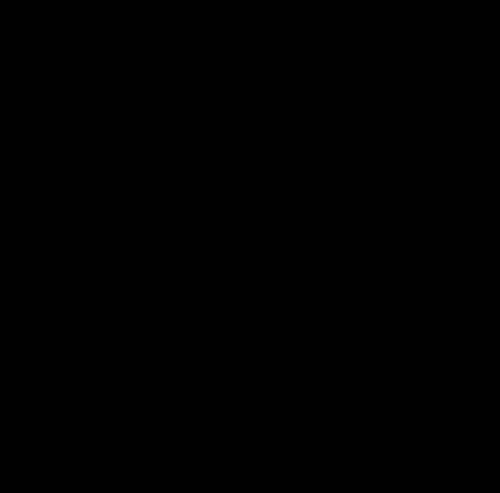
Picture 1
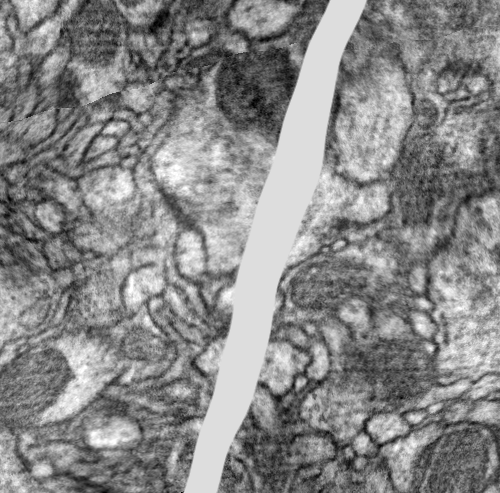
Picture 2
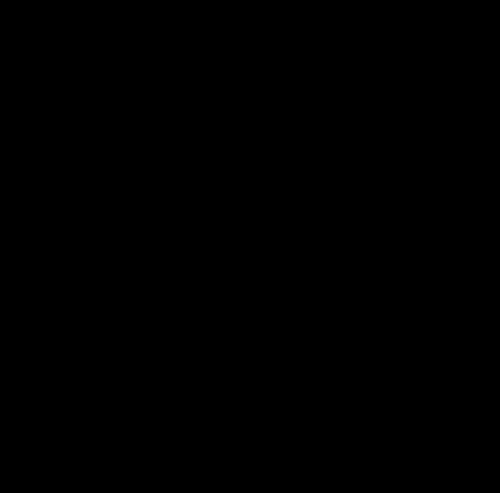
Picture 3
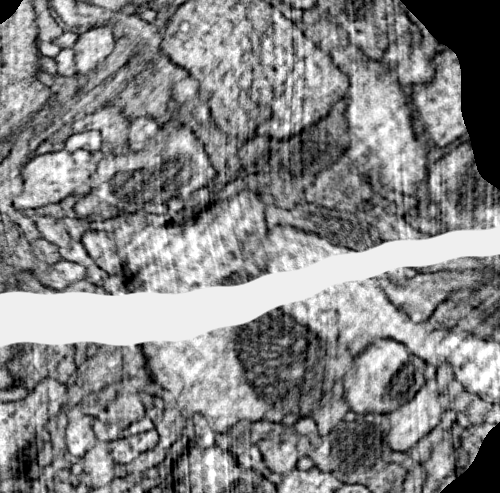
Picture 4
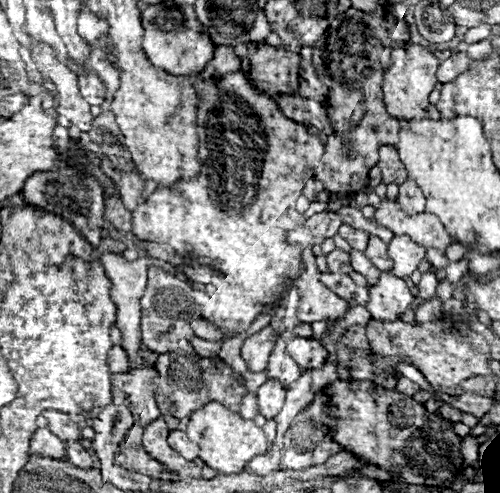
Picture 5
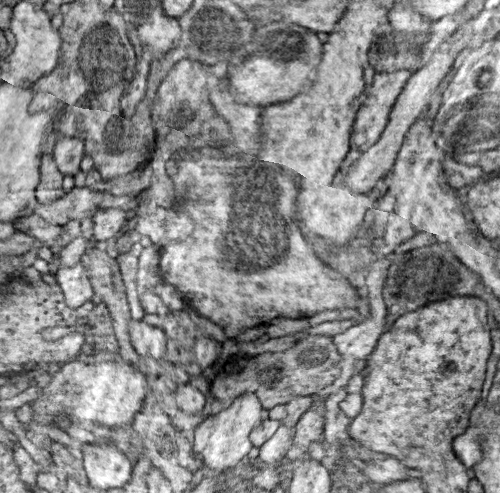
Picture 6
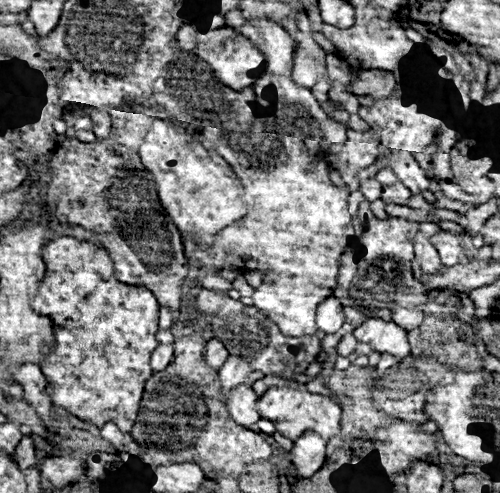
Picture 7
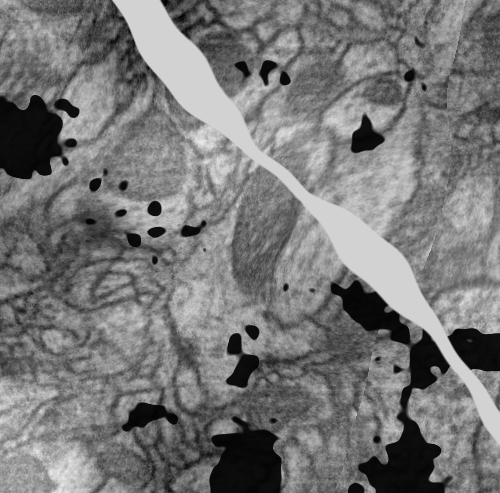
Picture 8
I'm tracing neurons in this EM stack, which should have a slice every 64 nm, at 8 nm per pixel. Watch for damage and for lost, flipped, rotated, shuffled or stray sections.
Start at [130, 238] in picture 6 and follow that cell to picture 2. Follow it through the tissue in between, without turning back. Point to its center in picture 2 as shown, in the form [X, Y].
[109, 191]

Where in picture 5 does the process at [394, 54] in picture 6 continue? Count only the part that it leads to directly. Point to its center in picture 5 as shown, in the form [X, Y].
[89, 27]

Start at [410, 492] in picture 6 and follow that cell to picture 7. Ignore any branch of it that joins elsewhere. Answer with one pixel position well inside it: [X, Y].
[56, 472]

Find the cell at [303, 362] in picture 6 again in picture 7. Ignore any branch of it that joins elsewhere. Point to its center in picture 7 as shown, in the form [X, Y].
[246, 332]

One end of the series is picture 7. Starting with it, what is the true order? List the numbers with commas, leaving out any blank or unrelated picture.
7, 2, 8, 4, 5, 6

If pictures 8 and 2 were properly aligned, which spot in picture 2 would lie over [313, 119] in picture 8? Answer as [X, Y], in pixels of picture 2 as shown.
[219, 25]

